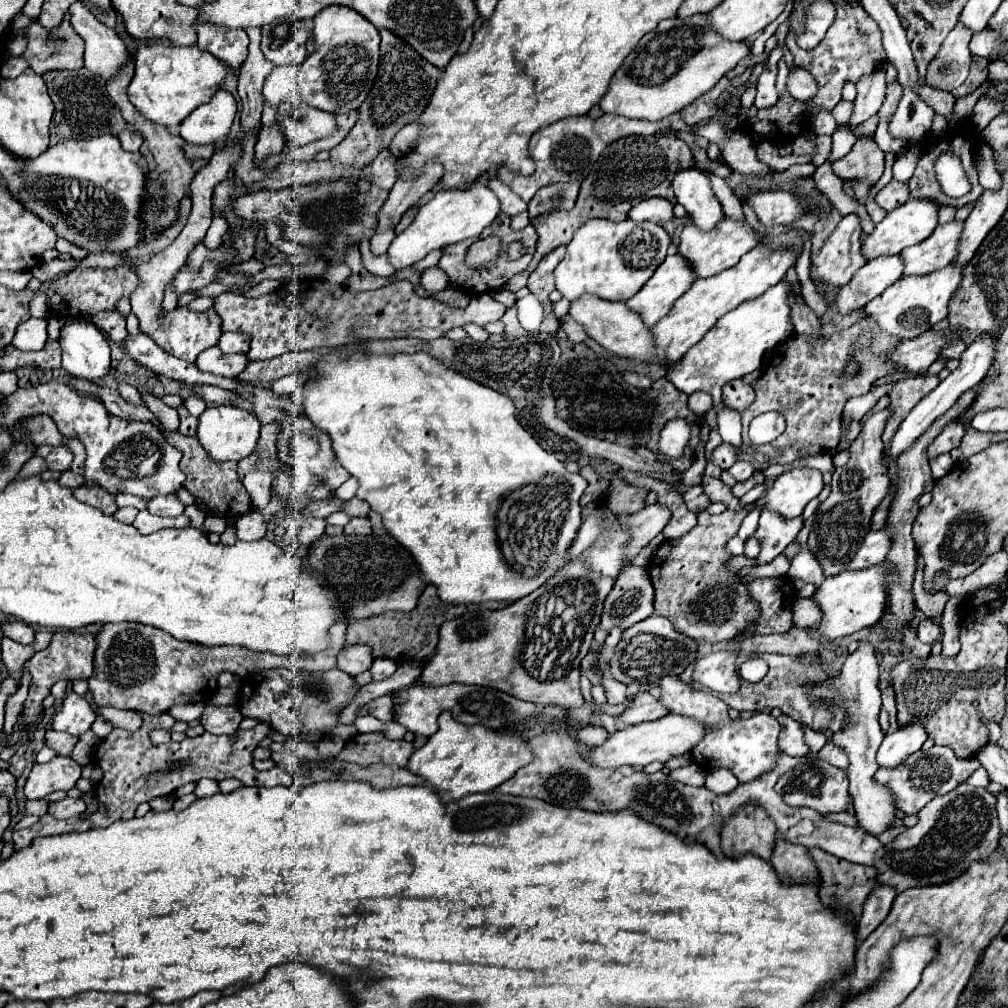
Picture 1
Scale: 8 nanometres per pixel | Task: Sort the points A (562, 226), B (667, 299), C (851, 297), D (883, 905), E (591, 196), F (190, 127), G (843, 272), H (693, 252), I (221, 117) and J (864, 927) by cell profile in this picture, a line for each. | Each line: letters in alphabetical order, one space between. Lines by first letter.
A E
B
C
D J
F I
G
H

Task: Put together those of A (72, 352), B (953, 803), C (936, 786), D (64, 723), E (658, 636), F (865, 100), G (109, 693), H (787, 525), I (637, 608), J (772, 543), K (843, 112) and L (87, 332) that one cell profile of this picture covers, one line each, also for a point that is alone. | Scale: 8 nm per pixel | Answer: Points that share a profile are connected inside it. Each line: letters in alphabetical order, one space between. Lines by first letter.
A L
B
C
D
E
F
G
H J
I
K

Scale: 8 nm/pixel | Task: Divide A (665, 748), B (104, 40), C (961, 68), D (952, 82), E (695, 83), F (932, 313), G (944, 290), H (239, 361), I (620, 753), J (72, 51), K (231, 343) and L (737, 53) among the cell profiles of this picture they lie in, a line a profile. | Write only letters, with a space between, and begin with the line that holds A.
A I
B
C D
E L
F G
H
J
K

